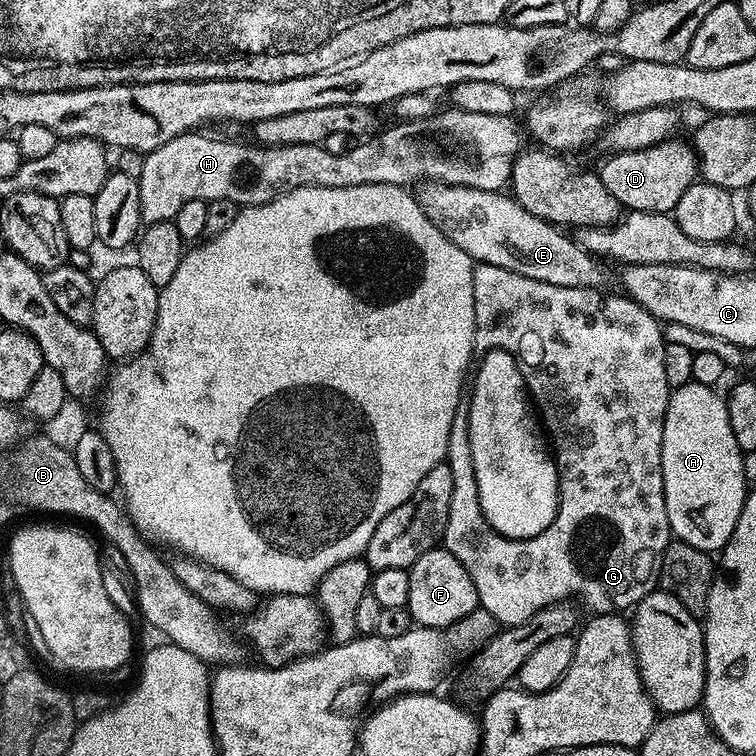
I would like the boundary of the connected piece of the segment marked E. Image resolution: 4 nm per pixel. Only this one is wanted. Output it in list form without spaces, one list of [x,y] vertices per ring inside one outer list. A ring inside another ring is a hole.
[[[424,182],[419,185],[418,199],[426,218],[430,218],[430,222],[434,222],[434,226],[438,226],[438,230],[442,230],[442,234],[458,246],[458,250],[466,250],[476,264],[502,266],[502,270],[510,270],[538,282],[550,282],[550,286],[604,290],[614,280],[613,273],[611,276],[604,269],[603,259],[588,253],[567,231],[530,214],[530,210],[503,191]]]

